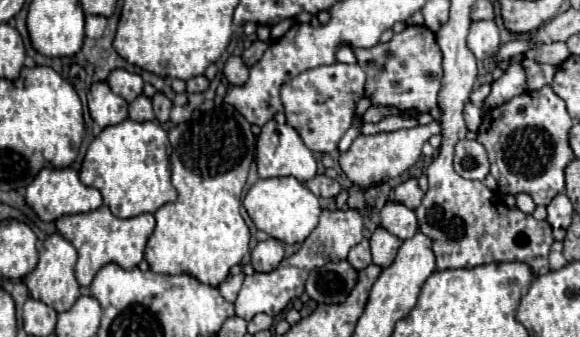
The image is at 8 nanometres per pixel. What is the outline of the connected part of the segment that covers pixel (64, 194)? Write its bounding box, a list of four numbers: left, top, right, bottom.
[26,167,102,221]

